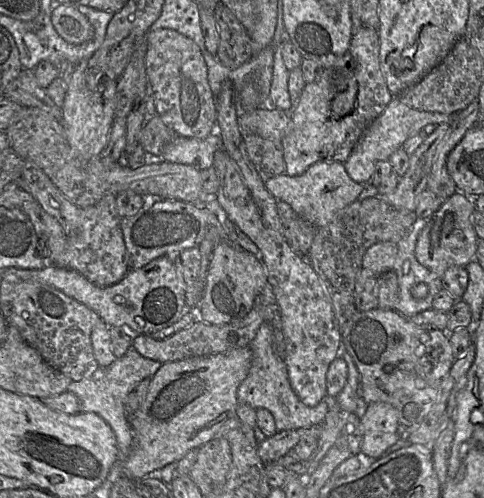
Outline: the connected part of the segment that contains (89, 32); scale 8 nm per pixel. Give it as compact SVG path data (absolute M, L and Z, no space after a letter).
M54 5L51 20L58 35L67 43L80 45L94 37L92 24L76 7Z

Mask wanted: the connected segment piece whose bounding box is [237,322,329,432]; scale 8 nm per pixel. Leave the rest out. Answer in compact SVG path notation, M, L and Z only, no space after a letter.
M263 322L255 338L248 345L252 351L252 362L247 377L237 391L239 403L247 404L255 409L265 408L271 411L275 418L277 432L321 424L329 410L329 396L314 407L309 407L300 401L290 385L284 360L273 349L272 338L272 325L269 322Z

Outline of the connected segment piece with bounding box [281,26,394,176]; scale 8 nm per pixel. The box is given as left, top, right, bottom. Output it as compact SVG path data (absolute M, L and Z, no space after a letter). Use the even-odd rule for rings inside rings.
M358 27L347 52L333 65L324 67L314 82L305 84L298 101L289 112L288 131L281 142L285 173L289 176L301 175L318 162L344 163L366 129L393 98L380 68L378 30ZM350 89L357 90L356 107L351 113L336 120L332 117L332 100L339 93Z

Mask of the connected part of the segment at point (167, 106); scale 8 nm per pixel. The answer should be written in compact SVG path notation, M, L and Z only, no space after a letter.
M171 29L150 30L145 36L145 70L157 115L176 134L204 139L216 130L216 97L208 83L208 71L199 46Z

